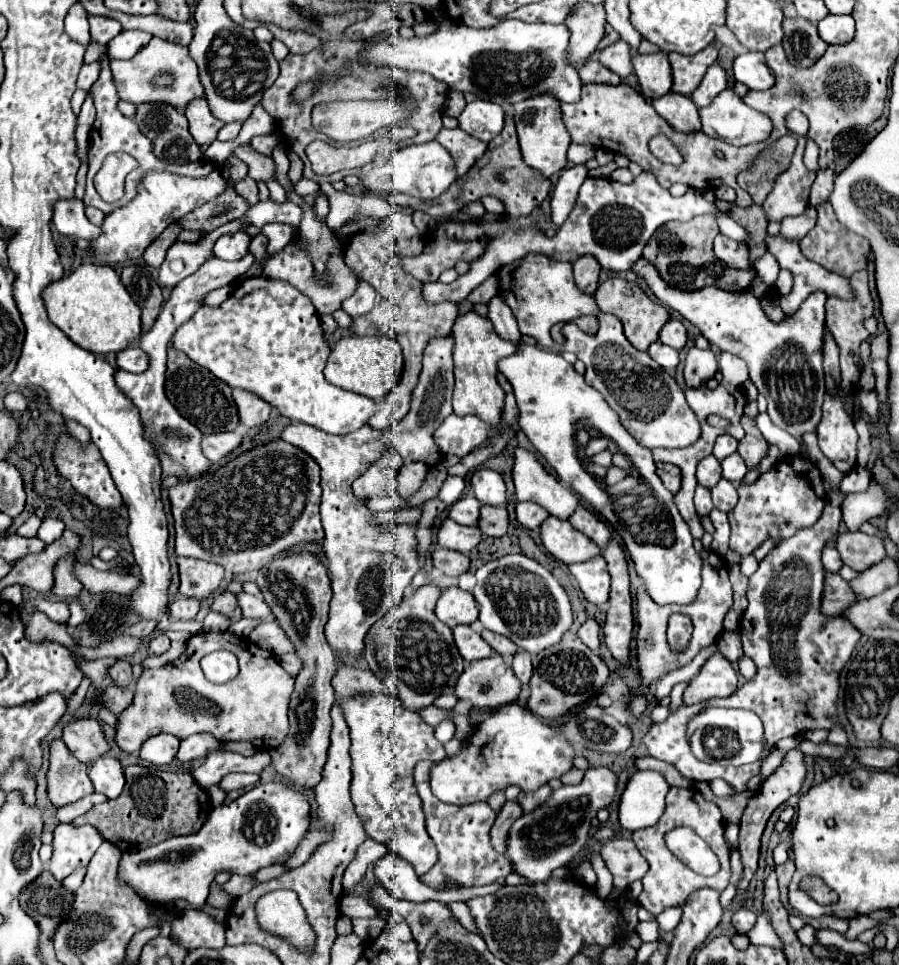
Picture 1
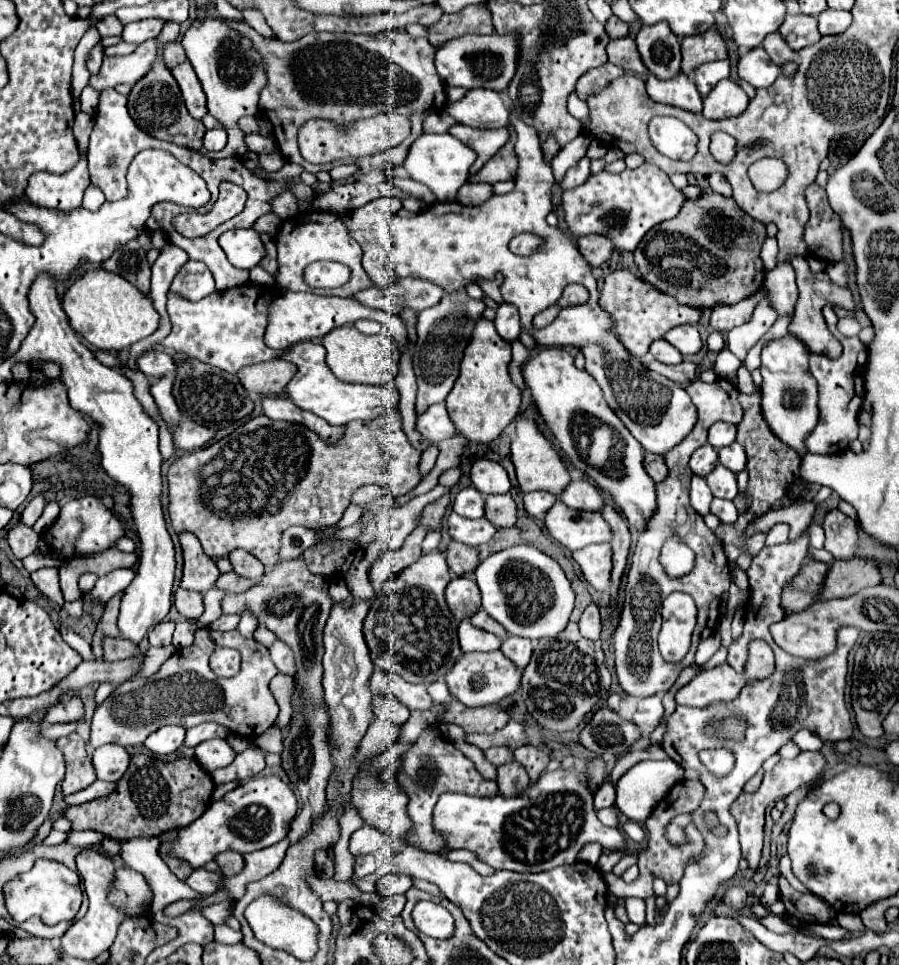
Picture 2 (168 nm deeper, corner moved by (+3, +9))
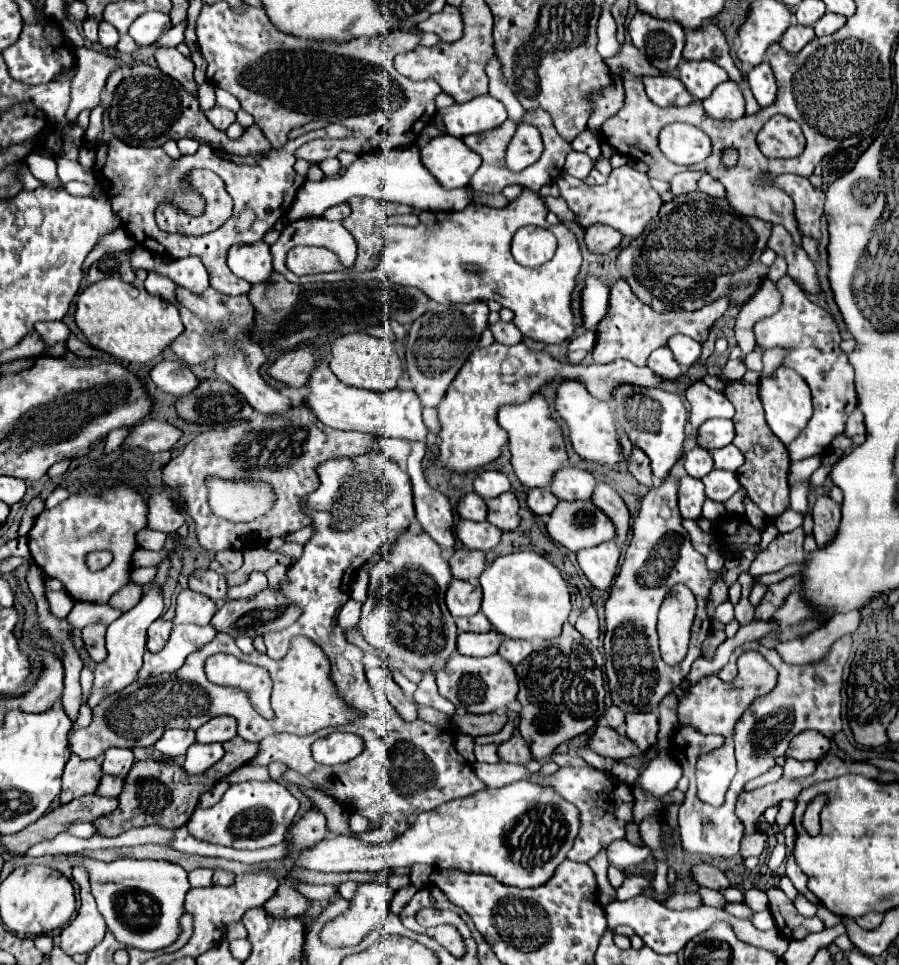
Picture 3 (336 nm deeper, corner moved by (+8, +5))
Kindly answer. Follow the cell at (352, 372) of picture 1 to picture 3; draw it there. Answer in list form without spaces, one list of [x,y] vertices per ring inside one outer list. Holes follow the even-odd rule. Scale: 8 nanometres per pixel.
[[[348,334],[348,336],[334,340],[330,370],[346,386],[366,388],[366,390],[374,390],[374,392],[394,390],[404,372],[402,362],[394,350],[394,344],[388,340],[380,340],[376,336],[368,336],[368,334]]]

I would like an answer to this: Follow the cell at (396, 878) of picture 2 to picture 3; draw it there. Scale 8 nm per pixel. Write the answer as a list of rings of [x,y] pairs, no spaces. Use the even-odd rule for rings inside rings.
[[[378,882],[360,884],[354,898],[350,900],[350,908],[344,914],[340,914],[324,924],[324,928],[318,934],[320,940],[332,948],[348,948],[348,946],[360,944],[372,930],[382,926],[382,920],[390,912],[392,898],[394,898],[394,890],[388,884],[378,884]]]

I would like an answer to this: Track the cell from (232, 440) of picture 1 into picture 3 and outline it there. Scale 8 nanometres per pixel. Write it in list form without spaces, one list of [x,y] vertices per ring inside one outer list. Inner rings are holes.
[[[146,420],[132,428],[122,442],[122,448],[144,448],[148,452],[166,452],[170,450],[182,432],[172,424],[160,420]]]

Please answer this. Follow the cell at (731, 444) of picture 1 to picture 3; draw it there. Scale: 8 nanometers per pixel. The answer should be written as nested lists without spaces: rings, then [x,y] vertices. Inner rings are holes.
[[[712,418],[698,428],[698,446],[706,450],[716,450],[728,446],[734,438],[734,424],[732,420]]]

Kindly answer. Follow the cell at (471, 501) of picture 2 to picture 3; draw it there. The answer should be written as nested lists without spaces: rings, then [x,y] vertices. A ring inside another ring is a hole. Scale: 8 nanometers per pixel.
[[[470,492],[466,494],[460,504],[458,504],[458,514],[464,518],[464,520],[474,520],[474,522],[480,522],[480,520],[486,520],[488,516],[488,506],[484,502],[482,496],[478,496],[476,492]]]

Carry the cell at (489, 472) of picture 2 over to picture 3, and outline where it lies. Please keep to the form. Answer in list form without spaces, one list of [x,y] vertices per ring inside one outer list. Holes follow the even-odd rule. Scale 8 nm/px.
[[[480,470],[476,480],[474,480],[474,490],[476,490],[476,494],[480,494],[482,498],[488,500],[488,498],[494,498],[494,496],[508,492],[510,482],[498,470]]]

